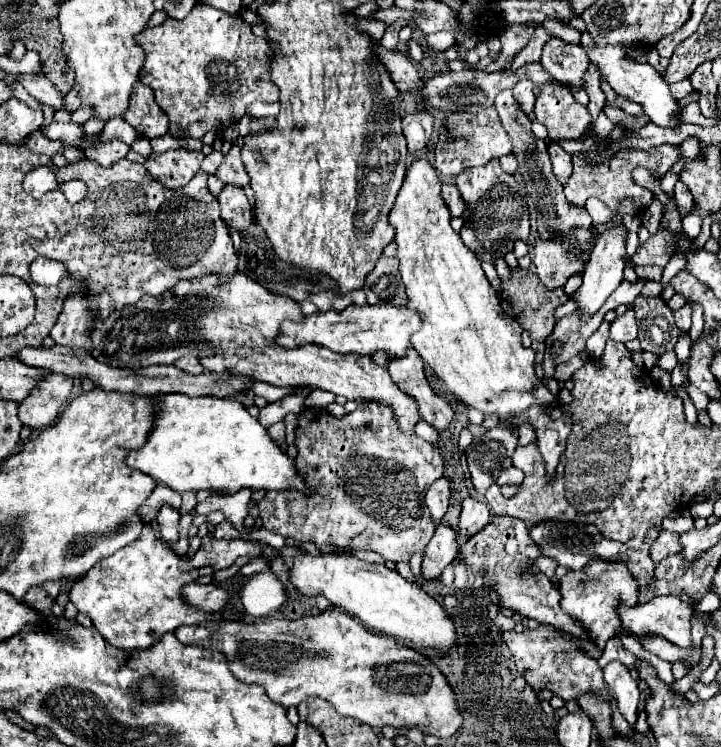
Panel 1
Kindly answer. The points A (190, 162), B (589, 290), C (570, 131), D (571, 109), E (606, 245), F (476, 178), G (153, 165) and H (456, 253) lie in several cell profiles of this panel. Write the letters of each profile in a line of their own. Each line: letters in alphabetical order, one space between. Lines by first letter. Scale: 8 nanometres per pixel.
A G
B E
C D
F
H

